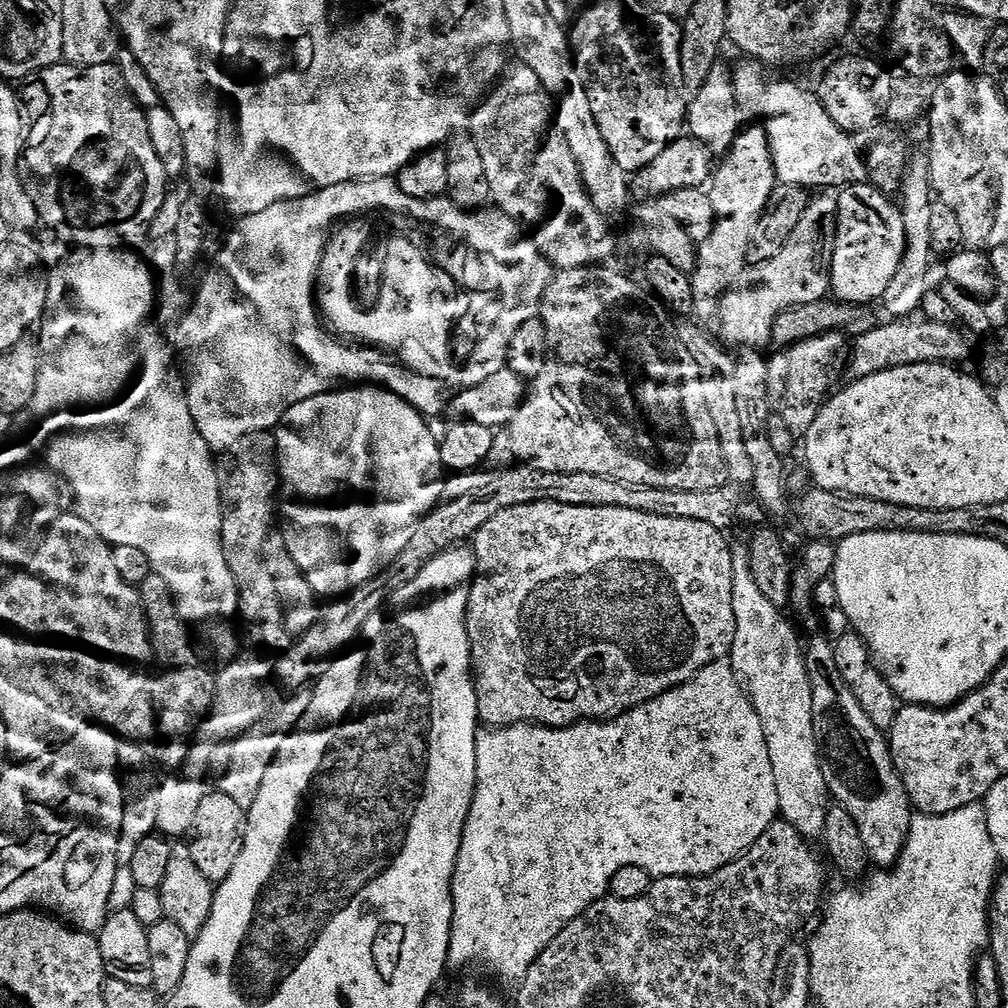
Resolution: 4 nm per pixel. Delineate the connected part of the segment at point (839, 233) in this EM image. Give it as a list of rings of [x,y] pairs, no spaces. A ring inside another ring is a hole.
[[[844,190],[839,193],[838,199],[840,201],[840,209],[838,210],[838,218],[836,219],[836,227],[834,229],[834,243],[832,245],[832,287],[830,289],[831,295],[837,300],[843,300],[844,303],[853,306],[868,306],[873,302],[871,300],[881,299],[884,296],[886,286],[890,286],[890,278],[894,278],[894,274],[898,274],[898,266],[904,260],[904,253],[908,243],[908,236],[904,233],[904,213],[896,210],[892,216],[892,228],[884,221],[884,216],[880,212],[875,212],[868,204],[863,204],[858,197],[855,196],[855,191]]]

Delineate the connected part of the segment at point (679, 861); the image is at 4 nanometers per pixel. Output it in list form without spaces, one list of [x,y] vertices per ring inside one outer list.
[[[727,659],[716,660],[699,672],[693,680],[688,680],[682,686],[610,720],[585,720],[578,724],[572,724],[569,728],[545,728],[525,723],[512,724],[509,728],[481,727],[476,733],[476,793],[472,799],[470,814],[458,850],[456,869],[452,875],[452,933],[448,947],[448,964],[456,968],[464,968],[467,964],[477,964],[478,967],[485,968],[486,971],[493,972],[494,975],[501,976],[504,980],[509,980],[512,986],[519,985],[524,975],[530,970],[530,966],[538,958],[538,954],[542,954],[542,950],[546,950],[546,946],[550,946],[550,942],[554,942],[554,938],[558,938],[558,934],[562,934],[562,930],[566,930],[566,926],[570,922],[574,922],[574,918],[578,918],[587,908],[594,906],[594,902],[609,895],[610,882],[614,878],[614,874],[618,874],[618,870],[622,870],[622,866],[638,866],[649,872],[654,878],[661,876],[709,876],[711,872],[716,872],[722,866],[729,864],[731,860],[737,860],[740,853],[747,852],[752,848],[754,842],[758,842],[758,838],[762,838],[762,834],[766,834],[766,830],[771,826],[773,820],[779,816],[778,786],[774,786],[774,766],[770,766],[770,750],[766,746],[766,734],[762,730],[762,722],[754,710],[752,699],[745,692],[744,685],[741,684],[739,676],[736,675],[736,671]]]

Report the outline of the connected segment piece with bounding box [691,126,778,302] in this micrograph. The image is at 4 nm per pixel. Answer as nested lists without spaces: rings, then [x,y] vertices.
[[[760,126],[745,127],[721,164],[724,165],[715,169],[710,181],[712,209],[716,211],[716,221],[708,239],[699,241],[696,271],[691,273],[694,294],[700,302],[719,301],[724,293],[745,275],[752,239],[756,237],[760,219],[764,217],[772,191],[778,183],[772,151],[768,145],[768,134]]]

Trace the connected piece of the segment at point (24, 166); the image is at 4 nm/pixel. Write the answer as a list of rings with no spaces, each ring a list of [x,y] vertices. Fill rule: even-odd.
[[[59,63],[44,69],[42,73],[44,88],[48,91],[48,113],[37,122],[26,136],[26,147],[18,157],[20,181],[24,184],[26,194],[30,194],[30,202],[34,202],[34,210],[38,210],[41,225],[52,232],[57,232],[66,243],[80,250],[93,248],[111,248],[113,250],[140,250],[150,240],[150,224],[154,222],[158,210],[162,210],[162,202],[170,194],[170,181],[166,170],[162,170],[162,162],[158,154],[154,154],[154,142],[150,142],[150,130],[145,109],[140,108],[132,100],[132,95],[122,82],[122,74],[115,63],[89,68],[75,68],[72,64]]]

